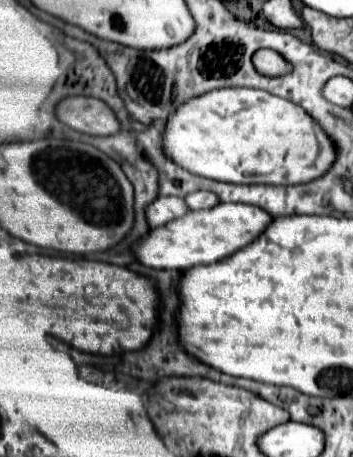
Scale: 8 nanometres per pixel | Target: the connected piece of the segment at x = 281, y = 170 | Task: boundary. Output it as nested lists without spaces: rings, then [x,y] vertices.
[[[221,88],[189,100],[189,104],[177,108],[167,120],[163,148],[165,154],[177,160],[185,170],[233,184],[307,184],[329,172],[337,160],[335,142],[301,106],[253,88]]]

